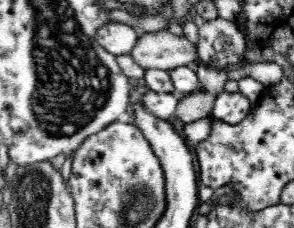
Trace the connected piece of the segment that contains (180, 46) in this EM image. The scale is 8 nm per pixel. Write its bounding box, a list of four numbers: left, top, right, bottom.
[131,29,199,70]

